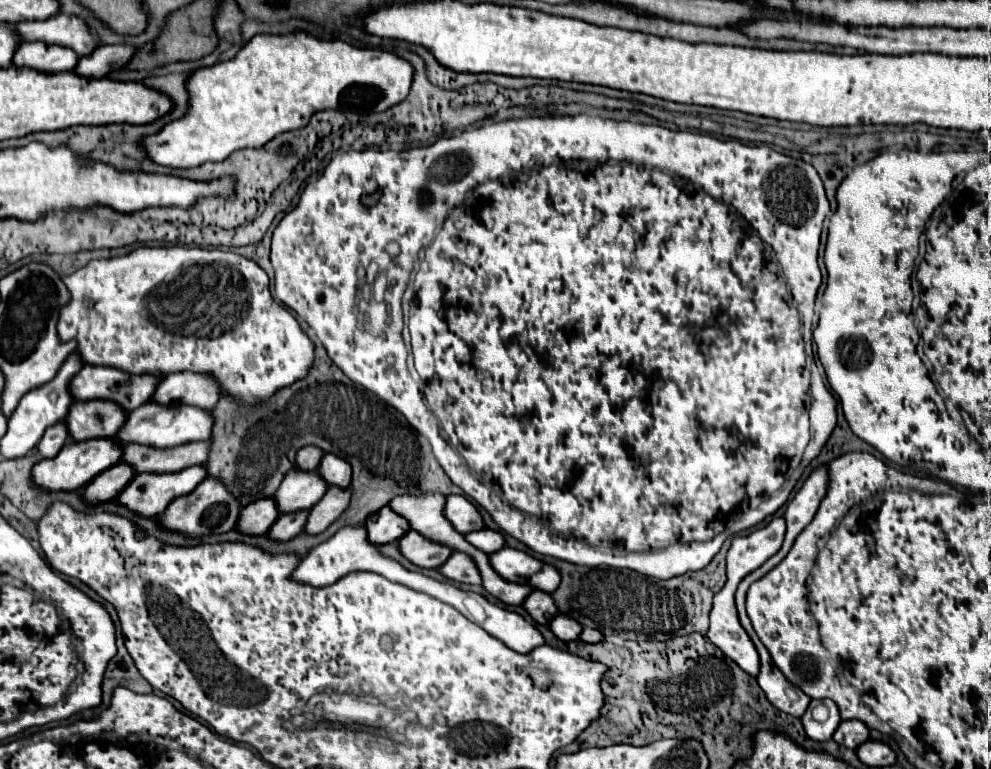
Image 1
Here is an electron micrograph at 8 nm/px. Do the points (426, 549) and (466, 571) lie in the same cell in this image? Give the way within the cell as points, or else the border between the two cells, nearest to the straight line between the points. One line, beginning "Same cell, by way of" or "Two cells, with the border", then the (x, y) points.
Two cells, with the border (439, 569), (446, 563), (446, 560), (450, 559), (450, 556), (452, 556), (452, 554), (455, 551)

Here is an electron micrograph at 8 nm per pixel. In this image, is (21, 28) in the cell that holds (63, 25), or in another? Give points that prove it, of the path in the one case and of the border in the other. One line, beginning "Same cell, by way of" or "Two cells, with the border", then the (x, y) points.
Same cell, by way of (42, 28)

